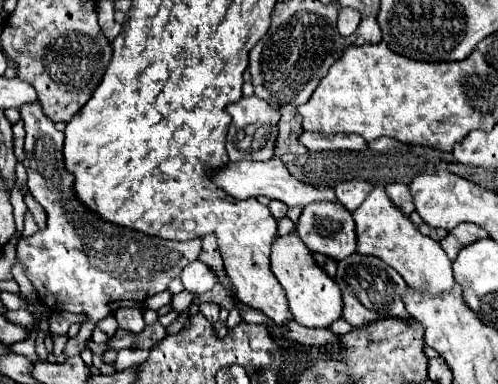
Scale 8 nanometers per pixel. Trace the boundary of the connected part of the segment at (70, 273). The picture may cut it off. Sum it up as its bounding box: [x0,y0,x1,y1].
[16,103,202,355]

